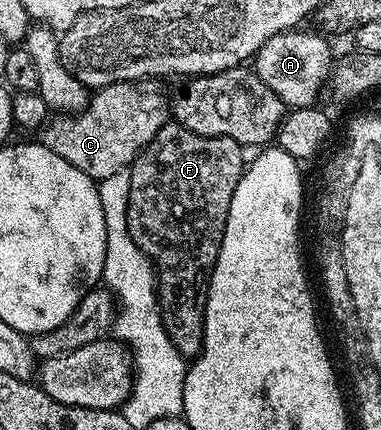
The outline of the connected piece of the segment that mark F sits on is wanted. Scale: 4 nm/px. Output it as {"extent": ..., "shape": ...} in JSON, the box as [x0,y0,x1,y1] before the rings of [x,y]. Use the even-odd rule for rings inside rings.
{"extent":[126,120,246,360],"shape":[[[169,120],[159,128],[156,138],[152,138],[137,153],[129,170],[130,200],[126,220],[130,235],[142,251],[155,258],[161,317],[177,351],[186,360],[196,358],[201,350],[209,275],[217,263],[222,233],[227,224],[227,212],[231,208],[231,196],[235,196],[235,188],[246,169],[241,148],[238,142],[230,138],[196,134],[176,121]]]}

